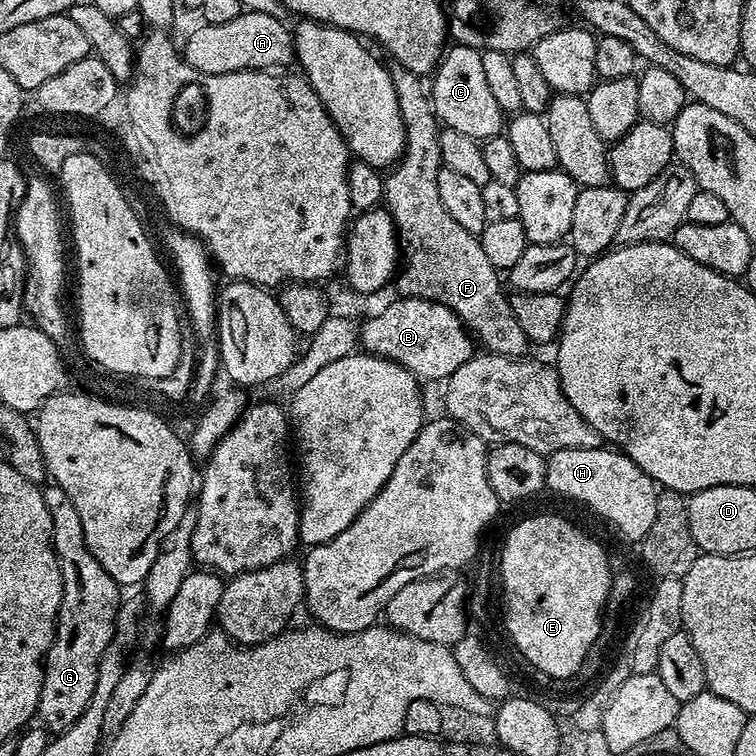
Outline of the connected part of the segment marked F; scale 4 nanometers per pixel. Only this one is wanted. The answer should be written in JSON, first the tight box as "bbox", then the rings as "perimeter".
{"bbox":[384,67,530,357],"perimeter":[[[401,67],[392,72],[392,81],[404,123],[404,155],[384,176],[384,204],[396,224],[403,260],[394,288],[396,284],[401,297],[416,296],[449,308],[472,333],[479,347],[481,344],[481,349],[494,355],[523,357],[530,345],[526,334],[522,334],[522,326],[518,326],[511,299],[504,297],[500,289],[501,273],[486,258],[479,235],[458,226],[446,206],[442,206],[438,194],[442,128],[432,110],[425,81]]]}

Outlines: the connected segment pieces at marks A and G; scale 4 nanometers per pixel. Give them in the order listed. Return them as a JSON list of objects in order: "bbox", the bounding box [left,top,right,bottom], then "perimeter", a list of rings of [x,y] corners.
[{"bbox":[182,11,294,76],"perimeter":[[[241,11],[238,18],[233,18],[231,22],[218,22],[217,24],[205,24],[201,23],[200,28],[196,28],[188,36],[188,41],[182,44],[182,55],[184,57],[184,63],[188,65],[189,69],[193,73],[200,76],[209,76],[210,74],[230,74],[231,72],[250,72],[253,70],[276,70],[281,66],[288,66],[284,64],[292,64],[294,60],[294,49],[292,46],[292,32],[290,28],[284,25],[285,21],[279,16],[271,16],[270,14],[258,14],[257,12]]]},{"bbox":[38,482,122,734],"perimeter":[[[52,482],[43,489],[43,494],[52,523],[52,549],[62,570],[62,606],[56,619],[56,636],[52,639],[50,650],[44,653],[44,681],[38,720],[49,733],[55,734],[78,722],[78,718],[82,718],[82,710],[90,706],[90,698],[94,698],[98,662],[102,658],[102,650],[106,650],[106,646],[110,646],[110,638],[114,638],[122,588],[114,582],[114,578],[110,578],[110,574],[106,574],[106,570],[102,570],[98,558],[90,554],[86,534],[82,534],[82,518],[78,518],[78,510],[74,510],[74,502],[70,502],[66,490]]]}]

